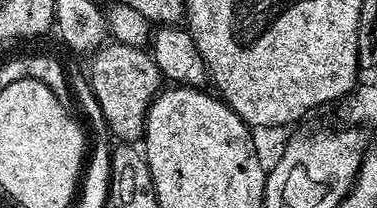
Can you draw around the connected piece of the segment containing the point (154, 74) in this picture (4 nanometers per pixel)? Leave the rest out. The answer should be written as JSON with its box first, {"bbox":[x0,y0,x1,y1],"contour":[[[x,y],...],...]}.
{"bbox":[89,41,163,142],"contour":[[[109,41],[95,50],[90,61],[91,69],[89,65],[89,78],[92,93],[96,96],[96,103],[100,105],[100,111],[103,113],[103,120],[108,132],[120,142],[138,142],[142,138],[146,125],[148,107],[154,101],[154,97],[160,92],[163,85],[162,73],[152,59],[150,52],[147,52],[140,46]]]}

